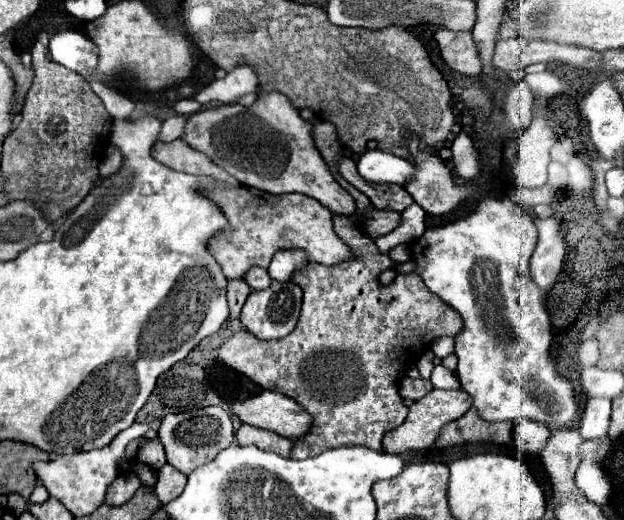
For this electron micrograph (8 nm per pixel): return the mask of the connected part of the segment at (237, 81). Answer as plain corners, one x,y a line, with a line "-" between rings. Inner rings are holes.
237,66
225,78
213,82
211,86
217,88
217,102
235,104
241,96
257,91
258,78
251,66

